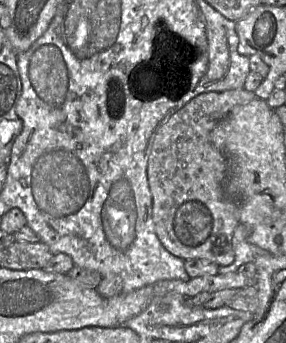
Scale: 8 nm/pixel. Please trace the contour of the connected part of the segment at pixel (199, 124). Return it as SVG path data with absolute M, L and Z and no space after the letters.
M244 88L201 93L175 112L157 131L147 163L147 179L152 195L152 219L155 232L165 249L183 260L206 259L228 266L235 258L232 248L234 229L240 223L237 205L228 199L224 183L228 173L225 156L213 145L210 133L236 106L256 98Z

